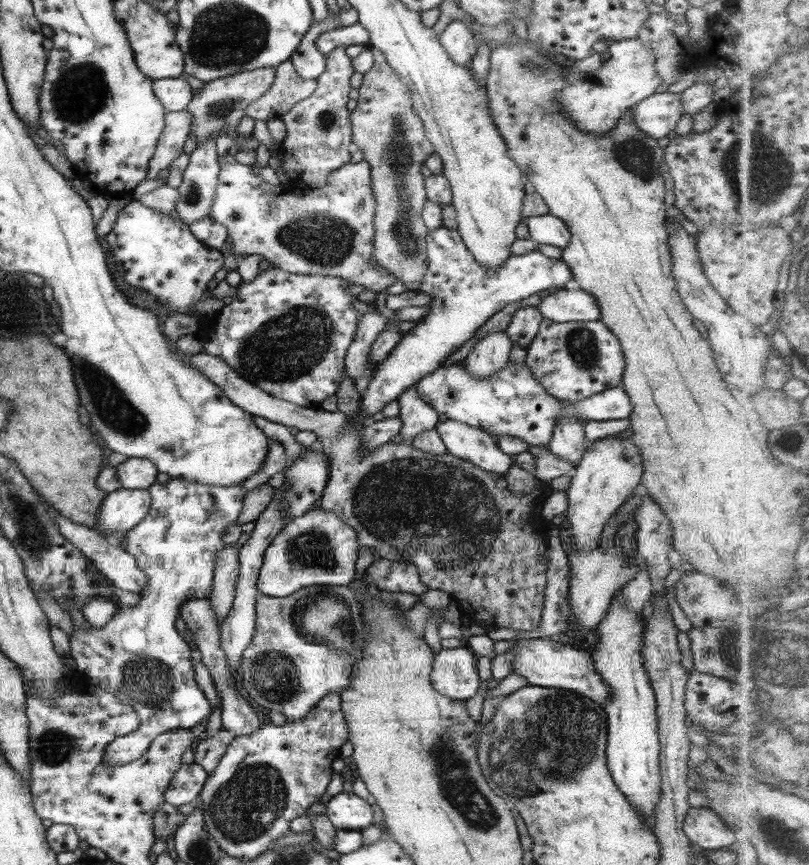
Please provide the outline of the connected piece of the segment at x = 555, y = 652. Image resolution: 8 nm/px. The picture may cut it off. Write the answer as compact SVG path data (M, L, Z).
M520 635L514 642L514 648L506 652L511 672L524 676L530 685L572 691L604 708L610 697L610 685L596 672L590 652L575 645L550 639L532 639L526 635Z

